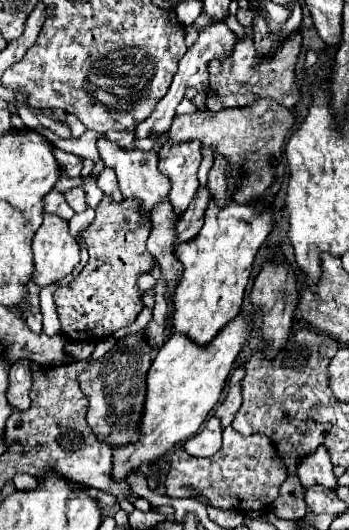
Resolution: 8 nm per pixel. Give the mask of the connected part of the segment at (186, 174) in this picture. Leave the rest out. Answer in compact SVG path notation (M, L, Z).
M165 141L159 149L159 169L171 181L169 201L177 213L183 213L199 187L197 169L201 163L199 141Z

